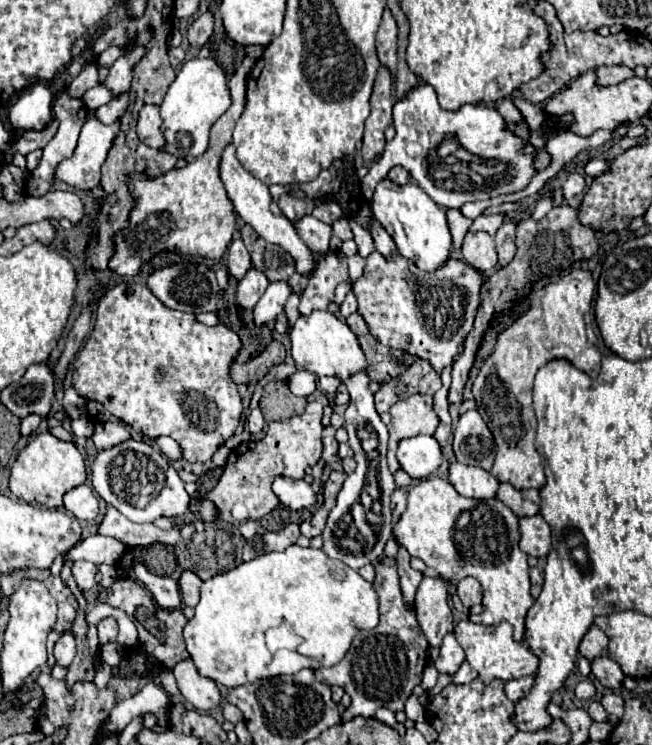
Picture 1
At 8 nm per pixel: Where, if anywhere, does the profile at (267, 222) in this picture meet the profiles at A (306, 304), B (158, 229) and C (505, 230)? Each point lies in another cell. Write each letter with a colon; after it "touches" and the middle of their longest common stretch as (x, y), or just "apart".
A: touches (314, 271)
B: touches (223, 182)
C: apart

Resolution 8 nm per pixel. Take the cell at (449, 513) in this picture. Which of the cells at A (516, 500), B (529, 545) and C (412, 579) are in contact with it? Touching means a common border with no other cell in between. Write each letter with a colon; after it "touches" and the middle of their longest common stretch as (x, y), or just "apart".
A: touches (507, 506)
B: touches (519, 539)
C: touches (405, 549)

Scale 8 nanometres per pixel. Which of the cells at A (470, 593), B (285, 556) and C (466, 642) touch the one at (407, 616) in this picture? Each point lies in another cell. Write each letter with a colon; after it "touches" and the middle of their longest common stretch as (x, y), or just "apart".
A: apart
B: touches (358, 631)
C: apart

